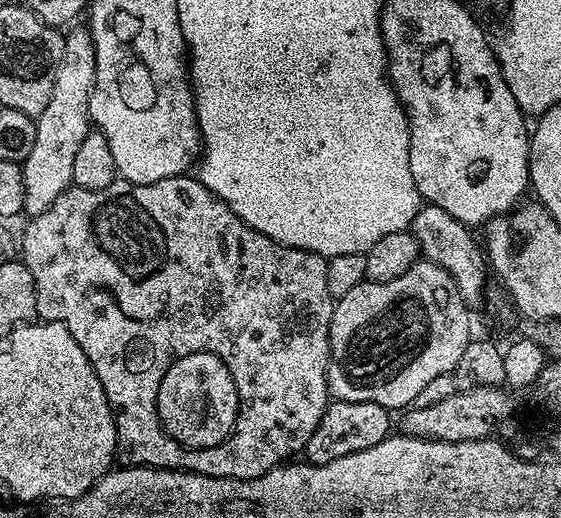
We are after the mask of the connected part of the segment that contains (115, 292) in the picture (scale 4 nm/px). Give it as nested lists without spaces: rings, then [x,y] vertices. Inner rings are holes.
[[[177,176],[167,178],[166,180],[158,180],[154,184],[134,184],[133,182],[125,182],[117,180],[111,182],[106,188],[101,190],[91,190],[90,188],[82,188],[81,186],[72,186],[62,191],[58,196],[58,200],[54,200],[54,204],[50,204],[50,208],[46,208],[41,214],[29,217],[27,219],[28,227],[21,233],[18,238],[18,250],[22,255],[22,261],[26,268],[30,268],[30,276],[34,276],[34,288],[36,289],[36,313],[45,322],[60,322],[70,332],[70,336],[74,336],[74,340],[78,340],[78,348],[82,348],[82,352],[86,356],[86,360],[90,360],[90,364],[94,368],[94,372],[98,376],[98,380],[102,384],[102,392],[106,392],[106,400],[108,406],[112,410],[112,419],[114,420],[114,428],[116,429],[116,457],[115,461],[121,467],[126,466],[156,466],[159,470],[190,470],[193,474],[205,474],[206,476],[214,476],[215,478],[237,478],[238,480],[250,480],[262,476],[266,472],[270,472],[276,466],[287,463],[291,454],[300,454],[304,445],[310,440],[310,436],[314,436],[314,428],[318,428],[318,420],[322,420],[322,416],[326,412],[330,401],[328,392],[328,361],[330,360],[330,320],[332,319],[332,308],[334,299],[330,288],[326,284],[326,272],[328,271],[328,259],[323,258],[320,254],[315,254],[309,250],[299,250],[298,248],[290,248],[278,244],[274,240],[270,240],[270,236],[262,236],[262,232],[258,232],[254,228],[250,228],[243,220],[234,213],[234,211],[224,203],[216,194],[211,194],[208,188],[200,183],[199,177],[196,176]],[[191,353],[214,353],[217,354],[226,364],[226,368],[230,370],[230,374],[234,378],[234,384],[237,385],[238,400],[240,401],[240,411],[237,412],[236,426],[232,430],[232,434],[220,446],[206,448],[205,450],[192,450],[180,445],[164,431],[160,425],[159,413],[156,411],[156,401],[158,400],[158,388],[162,382],[163,374],[170,368],[176,358],[189,356]]]

